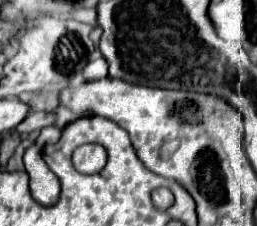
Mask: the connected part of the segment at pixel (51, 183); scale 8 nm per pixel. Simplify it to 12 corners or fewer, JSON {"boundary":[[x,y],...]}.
{"boundary":[[36,144],[26,150],[24,166],[30,192],[40,204],[54,204],[58,178],[46,168]]}

